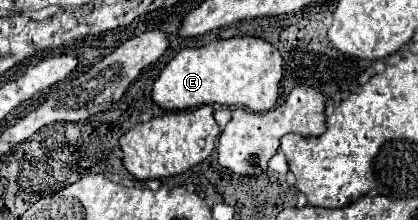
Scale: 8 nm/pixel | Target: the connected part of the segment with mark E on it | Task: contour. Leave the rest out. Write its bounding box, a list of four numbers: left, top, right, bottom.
[152,37,282,111]

